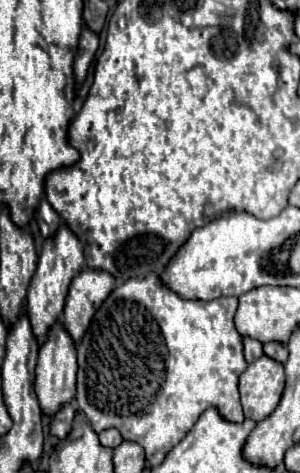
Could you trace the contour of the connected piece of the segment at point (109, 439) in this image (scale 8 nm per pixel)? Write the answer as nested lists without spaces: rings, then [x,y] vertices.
[[[107,429],[103,433],[99,433],[99,441],[103,447],[109,447],[109,449],[117,449],[121,443],[123,443],[123,437],[119,435],[119,431],[115,429]]]

